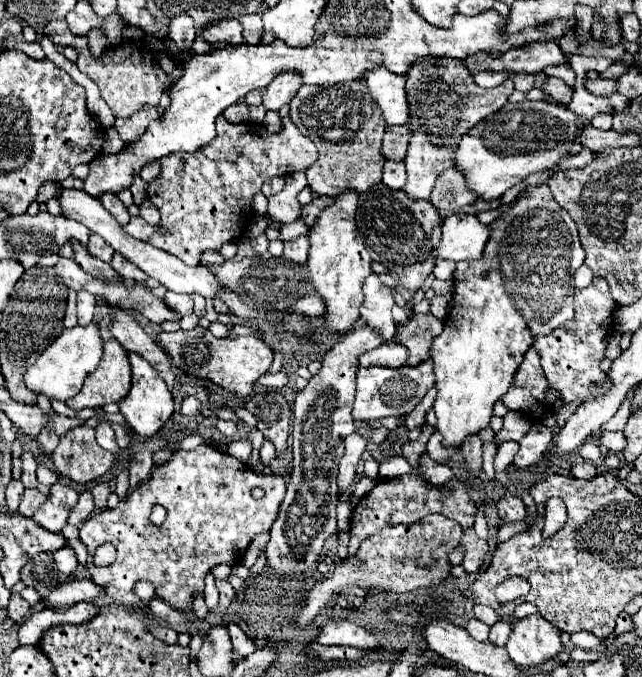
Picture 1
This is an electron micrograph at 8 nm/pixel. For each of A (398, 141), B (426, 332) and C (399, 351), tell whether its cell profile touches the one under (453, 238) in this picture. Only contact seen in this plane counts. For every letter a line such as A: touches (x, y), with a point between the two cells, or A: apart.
A: apart
B: apart
C: apart

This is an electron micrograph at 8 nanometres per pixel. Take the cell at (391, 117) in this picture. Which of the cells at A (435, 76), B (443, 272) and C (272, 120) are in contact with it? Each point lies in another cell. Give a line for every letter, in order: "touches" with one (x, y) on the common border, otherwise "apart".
A: touches (407, 100)
B: apart
C: apart

